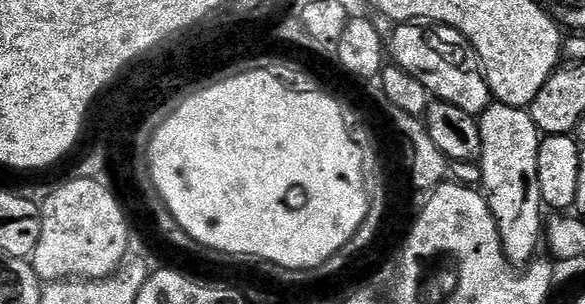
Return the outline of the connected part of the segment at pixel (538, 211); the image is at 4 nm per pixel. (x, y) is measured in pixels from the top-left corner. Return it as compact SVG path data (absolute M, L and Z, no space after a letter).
M493 103L479 118L483 140L481 185L499 228L507 260L517 268L527 267L536 257L544 234L544 203L538 181L538 146L542 134L527 109Z

